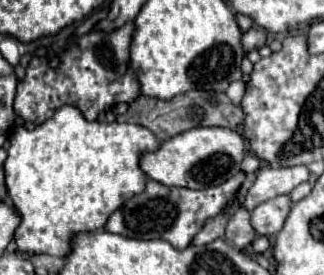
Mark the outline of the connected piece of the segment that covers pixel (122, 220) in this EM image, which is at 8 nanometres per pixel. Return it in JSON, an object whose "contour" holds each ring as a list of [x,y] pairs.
{"contour":[[[242,171],[236,173],[236,177],[230,177],[222,185],[214,185],[200,191],[166,187],[158,181],[148,181],[142,193],[134,195],[120,209],[112,213],[104,229],[110,233],[132,237],[132,239],[164,239],[176,249],[186,249],[194,239],[194,235],[202,229],[202,225],[226,207],[226,203],[232,199],[234,191],[242,185],[242,181],[244,181]]]}

